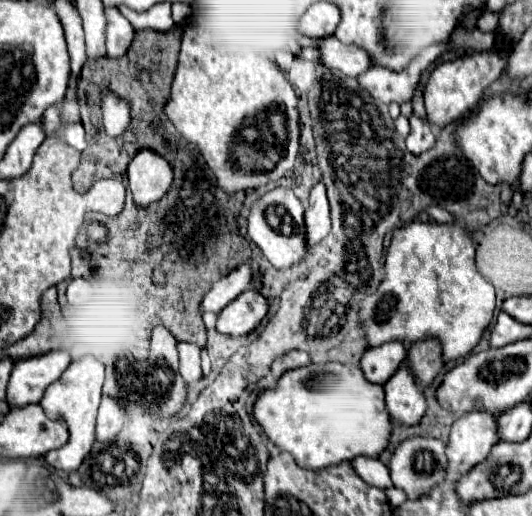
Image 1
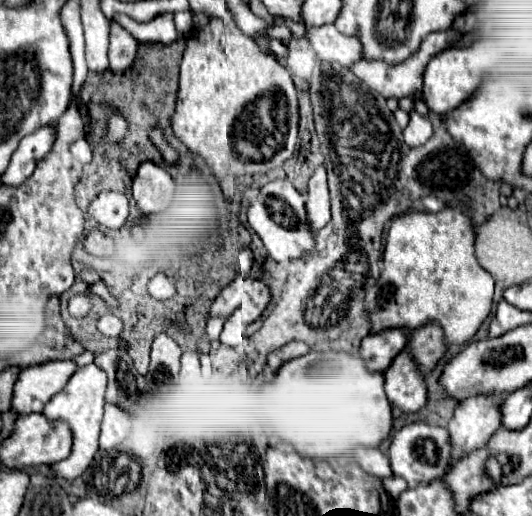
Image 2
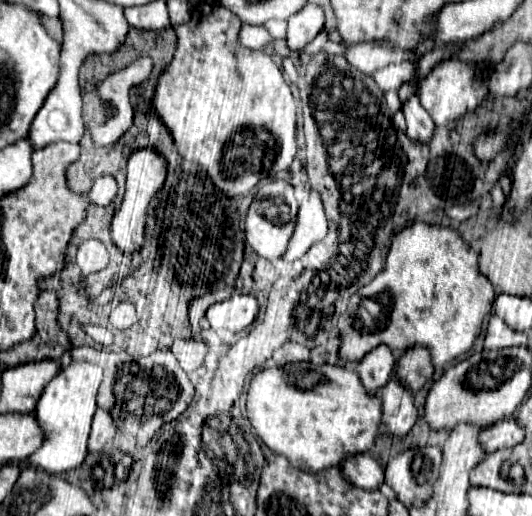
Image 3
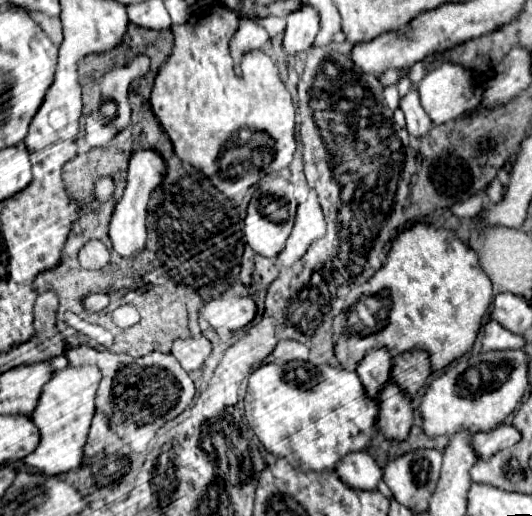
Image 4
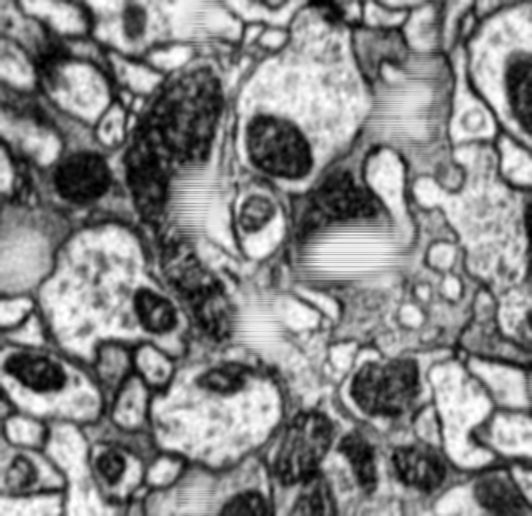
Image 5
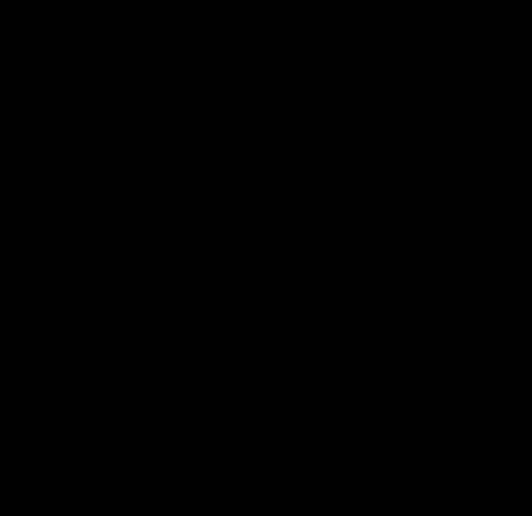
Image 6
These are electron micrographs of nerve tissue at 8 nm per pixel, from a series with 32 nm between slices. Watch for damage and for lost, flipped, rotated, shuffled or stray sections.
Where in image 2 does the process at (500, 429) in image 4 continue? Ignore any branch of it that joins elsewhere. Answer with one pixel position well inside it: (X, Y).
(518, 407)

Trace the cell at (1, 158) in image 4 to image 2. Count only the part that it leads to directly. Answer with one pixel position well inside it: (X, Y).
(33, 149)

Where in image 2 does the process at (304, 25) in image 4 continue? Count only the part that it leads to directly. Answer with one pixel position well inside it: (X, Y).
(323, 8)

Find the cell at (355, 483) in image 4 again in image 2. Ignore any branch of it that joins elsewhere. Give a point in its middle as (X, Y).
(375, 463)

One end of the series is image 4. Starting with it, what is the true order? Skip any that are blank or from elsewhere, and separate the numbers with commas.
4, 3, 5, 1, 2

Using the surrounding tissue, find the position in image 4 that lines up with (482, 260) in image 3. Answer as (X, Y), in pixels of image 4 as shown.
(482, 260)

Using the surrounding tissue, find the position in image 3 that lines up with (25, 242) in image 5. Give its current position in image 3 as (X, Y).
(506, 242)

